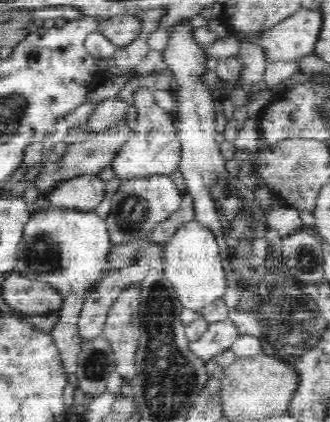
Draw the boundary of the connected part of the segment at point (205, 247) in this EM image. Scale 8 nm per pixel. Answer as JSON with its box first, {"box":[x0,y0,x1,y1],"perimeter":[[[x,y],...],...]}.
{"box":[163,218,228,310],"perimeter":[[[196,218],[183,222],[173,237],[164,246],[163,263],[168,280],[175,287],[182,306],[191,310],[200,310],[214,300],[223,298],[228,280],[221,258],[221,249],[217,237],[210,228]]]}

